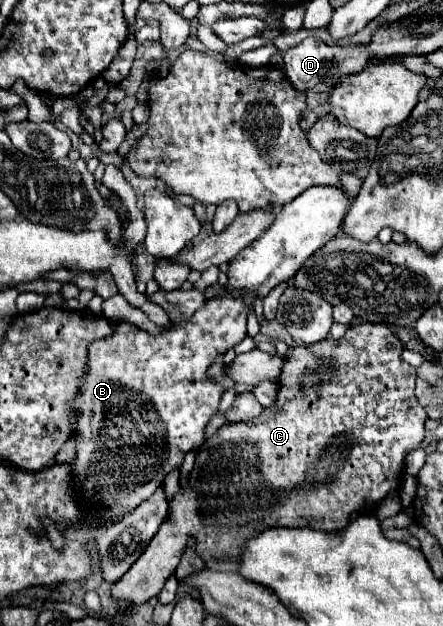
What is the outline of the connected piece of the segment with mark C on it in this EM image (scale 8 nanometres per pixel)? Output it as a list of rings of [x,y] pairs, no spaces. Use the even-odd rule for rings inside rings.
[[[357,323],[357,325],[349,325],[349,331],[339,339],[323,339],[315,345],[297,345],[289,357],[285,357],[285,365],[283,365],[283,373],[279,379],[279,399],[277,405],[267,407],[263,411],[261,417],[253,419],[253,421],[245,421],[245,423],[237,423],[237,425],[227,425],[223,429],[219,429],[211,439],[207,439],[195,459],[195,467],[191,471],[191,479],[189,485],[185,489],[181,489],[175,499],[171,501],[171,511],[163,523],[163,527],[159,529],[159,533],[153,537],[153,541],[147,545],[147,549],[143,551],[143,555],[131,565],[131,569],[113,583],[111,587],[111,597],[115,601],[129,601],[133,605],[141,605],[147,603],[151,597],[155,597],[165,581],[173,575],[183,549],[187,545],[187,537],[195,535],[197,539],[197,553],[201,555],[201,559],[237,559],[241,553],[241,545],[251,537],[257,535],[261,531],[265,531],[267,527],[311,527],[317,531],[339,531],[343,527],[347,527],[353,509],[359,509],[359,513],[375,513],[375,505],[393,489],[399,487],[401,483],[401,471],[405,465],[405,457],[409,451],[413,451],[425,437],[425,421],[427,421],[427,413],[425,409],[419,405],[419,401],[413,395],[415,389],[415,367],[411,367],[409,363],[405,363],[401,359],[401,351],[403,345],[401,341],[391,333],[391,329],[387,325],[381,323]],[[353,489],[361,489],[361,501],[357,503],[357,495],[353,501]]]

